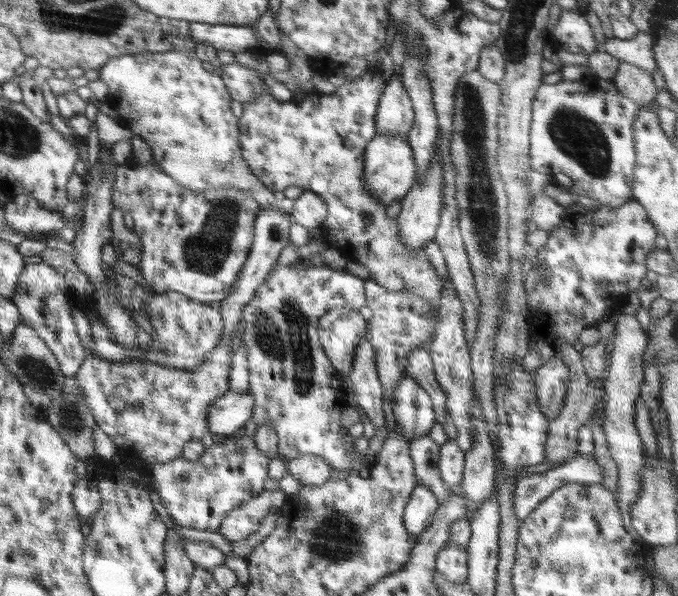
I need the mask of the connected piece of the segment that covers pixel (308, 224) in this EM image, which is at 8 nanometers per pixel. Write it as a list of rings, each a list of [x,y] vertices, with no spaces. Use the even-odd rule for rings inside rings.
[[[303,191],[300,198],[294,200],[291,217],[296,224],[314,230],[325,222],[327,212],[327,205],[318,194]]]

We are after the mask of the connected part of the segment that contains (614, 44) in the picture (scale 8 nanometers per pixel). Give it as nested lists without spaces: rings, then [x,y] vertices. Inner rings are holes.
[[[639,32],[634,38],[626,40],[607,39],[606,42],[597,44],[597,51],[610,53],[619,61],[624,60],[646,72],[654,73],[656,70],[653,37],[650,32]]]

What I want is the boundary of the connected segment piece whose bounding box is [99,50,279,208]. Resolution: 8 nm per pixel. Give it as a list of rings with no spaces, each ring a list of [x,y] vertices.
[[[195,51],[111,58],[99,70],[99,79],[109,86],[105,101],[117,110],[120,123],[147,142],[153,162],[180,187],[190,191],[234,189],[250,193],[259,208],[279,206],[274,192],[265,188],[242,160],[239,119],[230,109],[233,98],[223,78],[202,63]]]

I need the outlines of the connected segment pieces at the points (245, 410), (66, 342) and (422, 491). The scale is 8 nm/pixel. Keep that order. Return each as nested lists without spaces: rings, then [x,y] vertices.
[[[249,389],[245,392],[228,391],[209,407],[208,432],[212,435],[239,435],[244,424],[253,417],[254,399]]]
[[[42,261],[26,264],[20,273],[11,302],[18,309],[22,323],[33,328],[54,354],[63,374],[65,376],[76,374],[86,357],[86,350],[83,342],[79,340],[70,311],[76,310],[79,306],[82,309],[83,305],[88,306],[88,310],[92,310],[96,306],[94,295],[79,302],[76,292],[69,286],[67,280],[64,280],[54,267]]]
[[[417,482],[403,512],[404,528],[413,543],[417,542],[419,535],[431,524],[433,514],[439,506],[432,491],[425,484]]]

